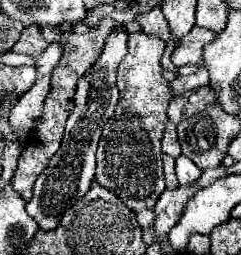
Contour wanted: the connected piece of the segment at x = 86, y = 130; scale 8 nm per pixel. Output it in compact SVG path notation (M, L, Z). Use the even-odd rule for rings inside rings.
M117 26L105 40L103 44L103 54L95 60L95 64L77 80L77 90L75 90L75 108L71 116L67 118L65 134L59 152L51 158L49 166L41 172L41 176L35 182L33 188L33 198L27 204L29 216L39 224L41 230L51 232L59 226L61 216L79 200L87 194L93 174L95 174L95 150L101 138L103 130L103 114L113 114L117 100L119 100L119 90L117 90L117 68L127 54L127 38L129 32L121 26Z

